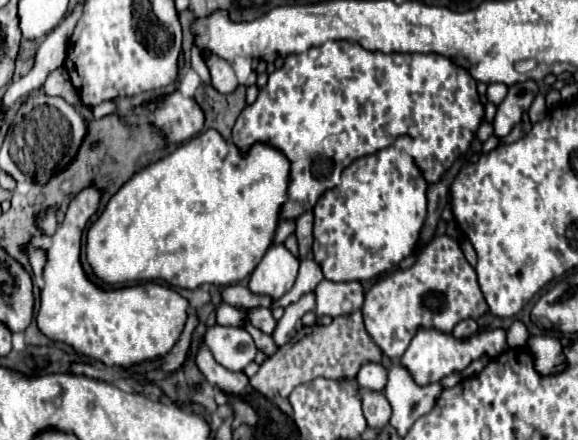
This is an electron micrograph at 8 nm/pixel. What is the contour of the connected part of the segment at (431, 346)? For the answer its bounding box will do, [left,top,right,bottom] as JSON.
[400,328,508,384]

